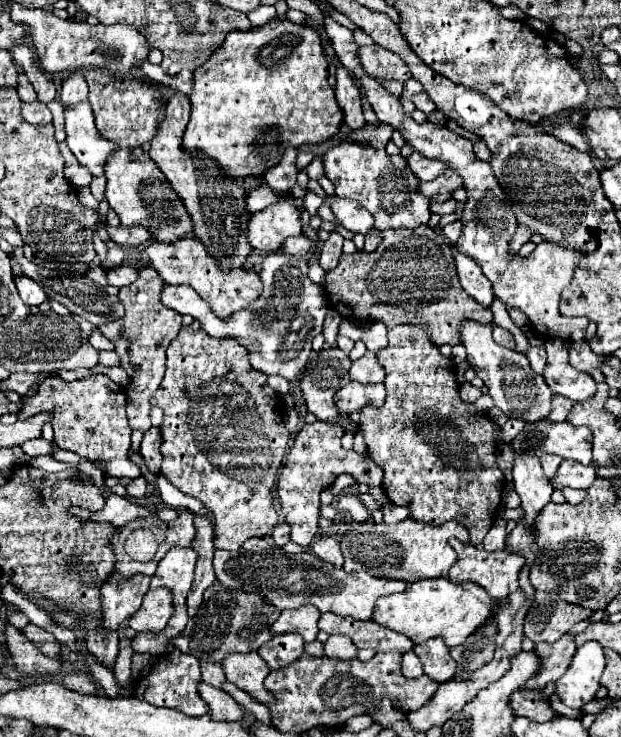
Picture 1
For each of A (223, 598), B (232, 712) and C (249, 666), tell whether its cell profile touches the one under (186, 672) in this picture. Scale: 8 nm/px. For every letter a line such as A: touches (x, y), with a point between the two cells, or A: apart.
A: touches (188, 653)
B: touches (202, 697)
C: apart

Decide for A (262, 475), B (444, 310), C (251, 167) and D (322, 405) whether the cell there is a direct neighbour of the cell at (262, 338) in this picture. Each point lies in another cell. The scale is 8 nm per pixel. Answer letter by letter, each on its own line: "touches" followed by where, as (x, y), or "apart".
A: touches (241, 345)
B: touches (326, 297)
C: apart
D: touches (305, 368)

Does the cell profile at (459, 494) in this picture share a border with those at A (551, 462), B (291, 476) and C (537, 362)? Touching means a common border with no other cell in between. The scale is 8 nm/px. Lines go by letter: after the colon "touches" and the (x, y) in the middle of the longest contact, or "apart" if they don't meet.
A: apart
B: touches (377, 465)
C: apart

